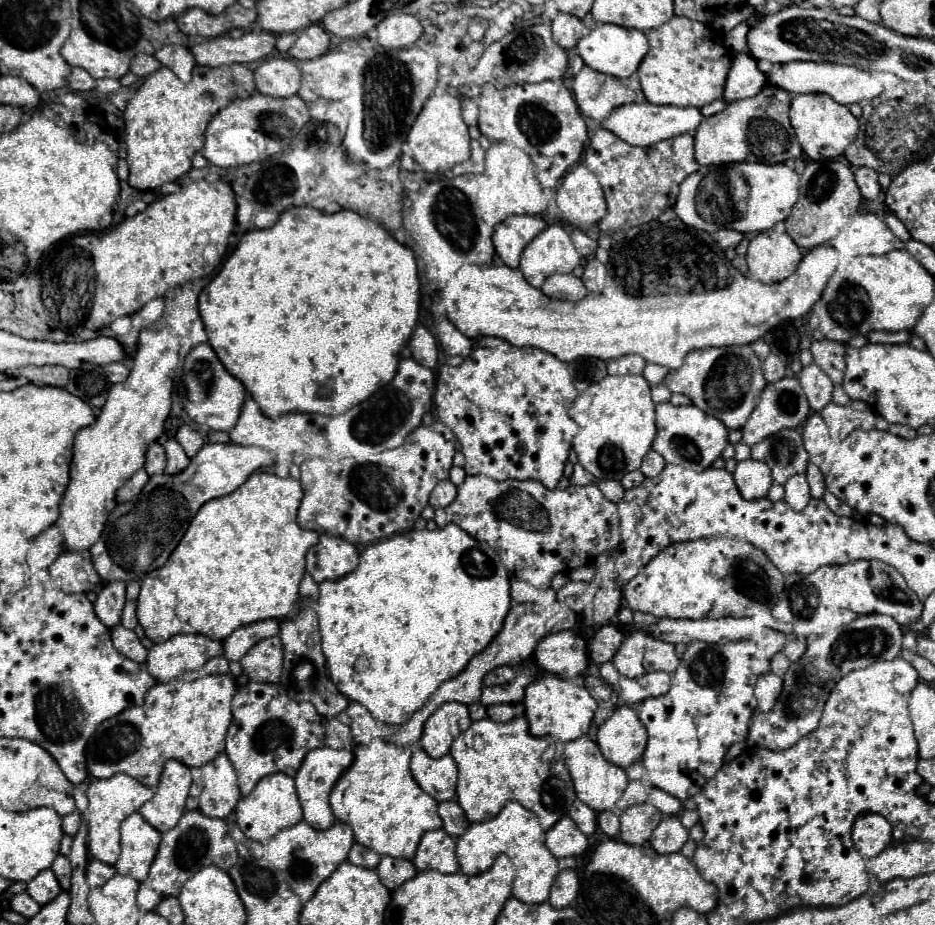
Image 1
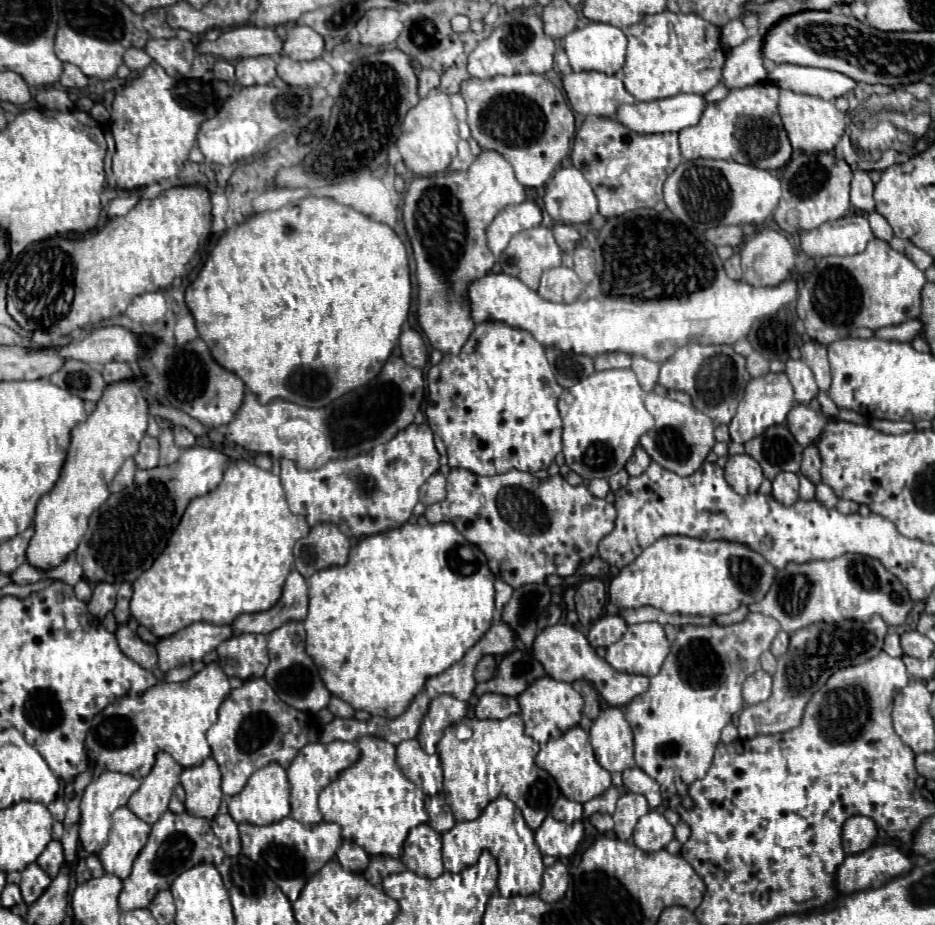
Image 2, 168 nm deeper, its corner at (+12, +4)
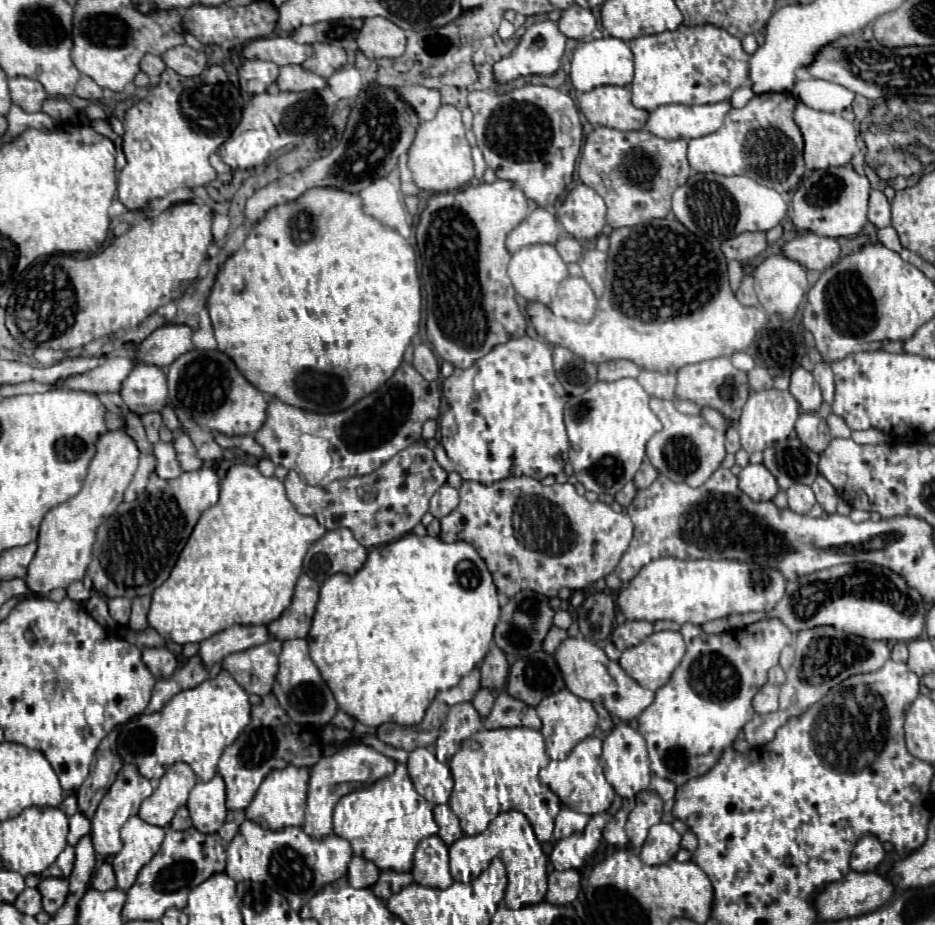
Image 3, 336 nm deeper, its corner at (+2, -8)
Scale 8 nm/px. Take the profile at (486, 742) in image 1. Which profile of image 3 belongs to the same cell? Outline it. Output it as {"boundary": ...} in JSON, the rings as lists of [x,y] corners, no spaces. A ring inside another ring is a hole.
{"boundary":[[[486,729],[480,731],[474,733],[474,737],[462,741],[460,751],[448,763],[454,781],[448,805],[458,815],[464,833],[482,833],[500,811],[518,809],[532,823],[540,843],[552,841],[554,819],[562,803],[558,795],[538,779],[540,767],[548,765],[550,761],[544,751],[542,733],[536,729],[494,729],[488,733]]]}

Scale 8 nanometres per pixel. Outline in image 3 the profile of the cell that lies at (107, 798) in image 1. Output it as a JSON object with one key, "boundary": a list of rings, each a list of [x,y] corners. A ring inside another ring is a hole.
{"boundary":[[[124,765],[116,777],[116,781],[112,783],[112,787],[108,789],[108,793],[104,795],[104,799],[100,801],[98,809],[96,809],[96,815],[92,819],[92,831],[90,831],[90,837],[92,837],[92,845],[96,849],[98,855],[102,857],[108,857],[108,855],[116,855],[120,853],[122,849],[122,839],[120,839],[120,827],[128,821],[130,815],[136,815],[142,801],[146,797],[152,795],[152,785],[148,779],[140,777],[138,775],[138,769],[134,765]]]}

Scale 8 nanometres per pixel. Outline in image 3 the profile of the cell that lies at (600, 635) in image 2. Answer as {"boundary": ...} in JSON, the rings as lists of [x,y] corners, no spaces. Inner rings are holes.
{"boundary":[[[626,621],[622,625],[618,625],[612,635],[610,641],[616,645],[618,651],[626,651],[628,647],[638,645],[642,639],[646,639],[650,633],[654,633],[652,623],[648,621]]]}

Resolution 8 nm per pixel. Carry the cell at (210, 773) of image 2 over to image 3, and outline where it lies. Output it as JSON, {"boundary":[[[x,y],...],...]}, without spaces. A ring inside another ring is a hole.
{"boundary":[[[220,775],[212,777],[210,781],[198,781],[188,797],[188,811],[194,827],[200,833],[216,833],[226,819],[226,785]]]}

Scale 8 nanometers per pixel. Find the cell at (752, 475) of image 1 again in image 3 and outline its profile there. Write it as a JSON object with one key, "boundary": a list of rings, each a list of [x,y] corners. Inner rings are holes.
{"boundary":[[[746,465],[738,475],[738,485],[752,501],[770,501],[780,489],[764,465]]]}

